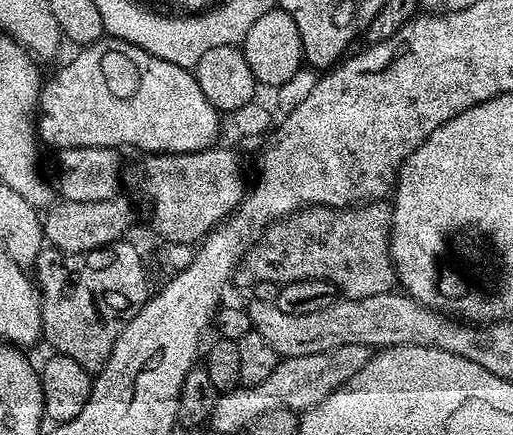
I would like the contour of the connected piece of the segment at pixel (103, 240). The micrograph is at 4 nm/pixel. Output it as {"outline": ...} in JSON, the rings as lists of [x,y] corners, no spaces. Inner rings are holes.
{"outline":[[[118,194],[100,202],[61,200],[54,203],[42,217],[44,239],[52,247],[65,253],[90,252],[93,249],[109,247],[113,243],[122,241],[126,237],[124,234],[133,218],[133,208],[123,196],[123,194]]]}

